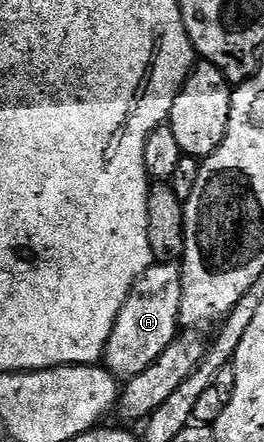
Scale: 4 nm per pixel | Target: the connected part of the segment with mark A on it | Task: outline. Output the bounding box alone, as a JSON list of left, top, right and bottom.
[104,262,183,378]

